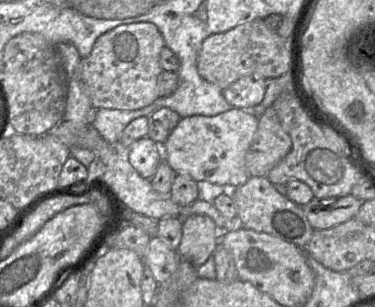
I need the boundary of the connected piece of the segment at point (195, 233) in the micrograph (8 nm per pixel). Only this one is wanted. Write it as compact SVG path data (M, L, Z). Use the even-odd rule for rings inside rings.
M191 215L182 220L182 239L177 249L180 258L195 267L214 254L219 242L219 229L206 215Z

